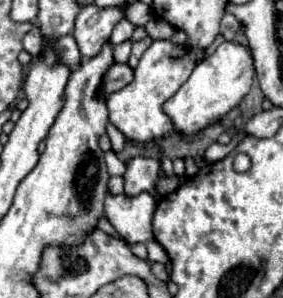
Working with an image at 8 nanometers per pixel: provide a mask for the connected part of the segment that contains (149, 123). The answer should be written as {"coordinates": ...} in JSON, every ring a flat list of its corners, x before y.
{"coordinates":[[171,40,153,42,135,68,135,78,131,84,107,96,109,122,129,140,133,142,149,142,161,140,165,134,173,130,171,120,163,114,161,104,171,98,191,76,193,68,203,60,203,50,189,46,175,46]]}

